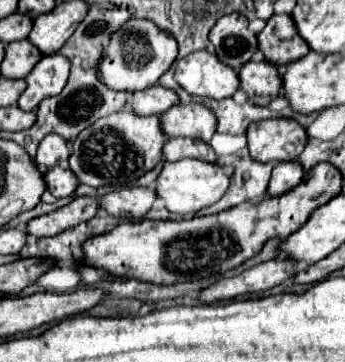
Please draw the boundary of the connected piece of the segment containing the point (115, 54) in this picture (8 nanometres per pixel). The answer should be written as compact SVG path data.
M130 18L118 32L110 36L110 42L102 52L102 58L96 64L96 76L102 84L106 84L112 90L144 90L158 82L158 78L172 66L176 56L178 44L170 32L158 28L150 20Z

